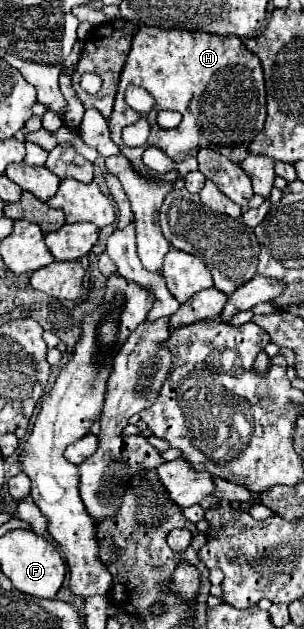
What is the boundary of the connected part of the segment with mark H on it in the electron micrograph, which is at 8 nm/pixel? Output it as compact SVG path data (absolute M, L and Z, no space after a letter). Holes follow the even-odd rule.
M138 25L132 49L128 53L126 65L120 75L118 95L114 111L108 119L112 141L130 159L134 171L140 175L150 175L150 179L176 181L178 171L168 171L164 175L154 175L142 163L142 153L146 147L162 149L172 161L182 161L186 157L196 157L200 149L216 149L234 161L242 163L248 155L248 145L262 131L266 119L266 89L260 59L250 53L238 37L210 35L204 31L184 31L184 29L158 29ZM128 83L140 85L152 93L156 107L148 115L150 137L142 147L126 147L122 143L122 129L140 119L140 115L124 103L124 89ZM162 109L180 111L184 115L182 123L174 129L162 129L156 117Z

